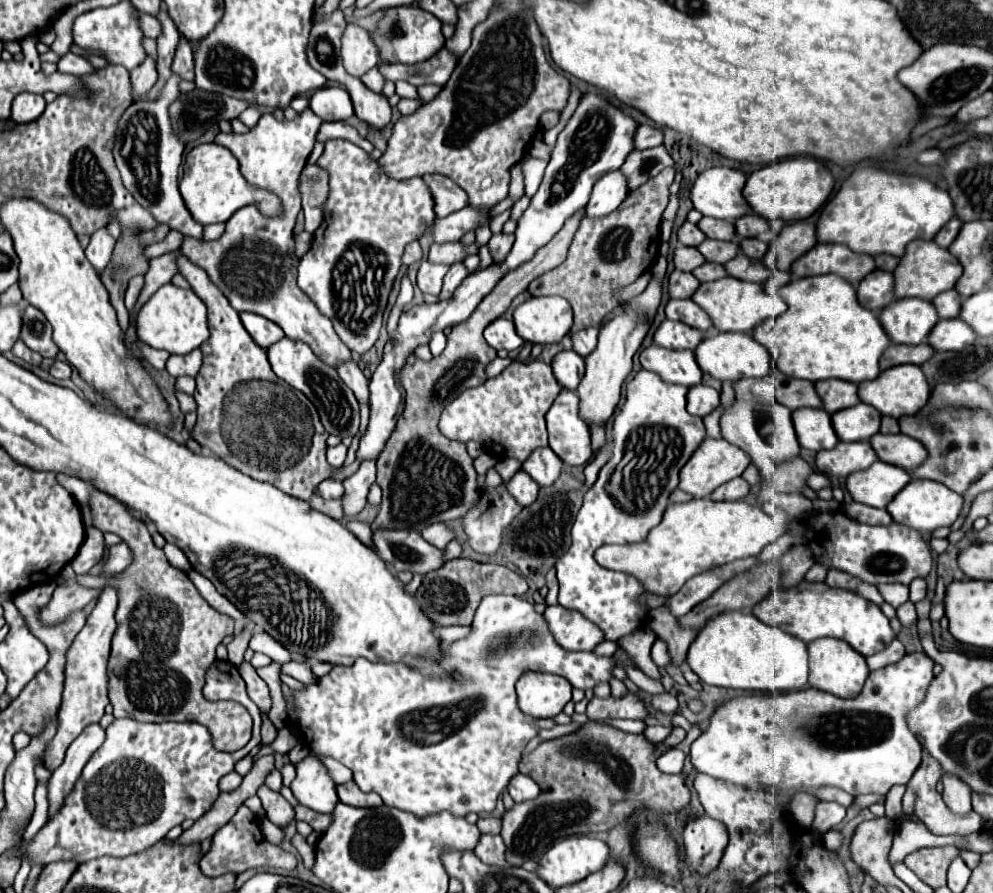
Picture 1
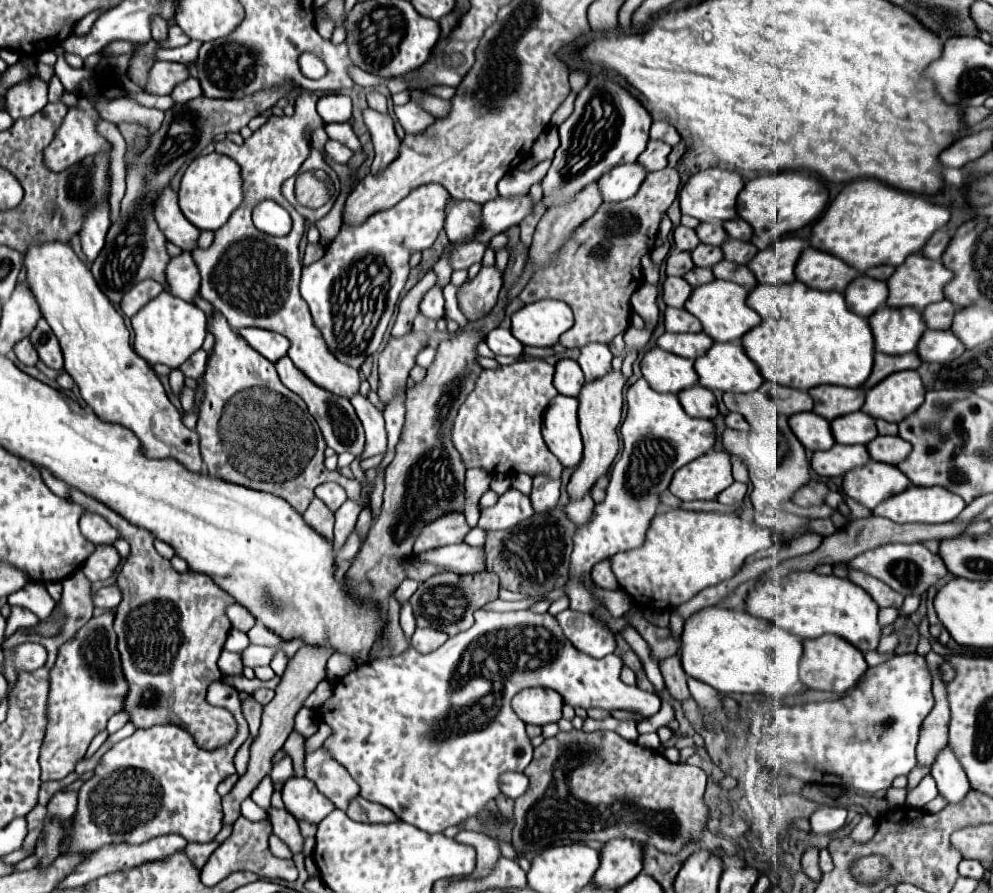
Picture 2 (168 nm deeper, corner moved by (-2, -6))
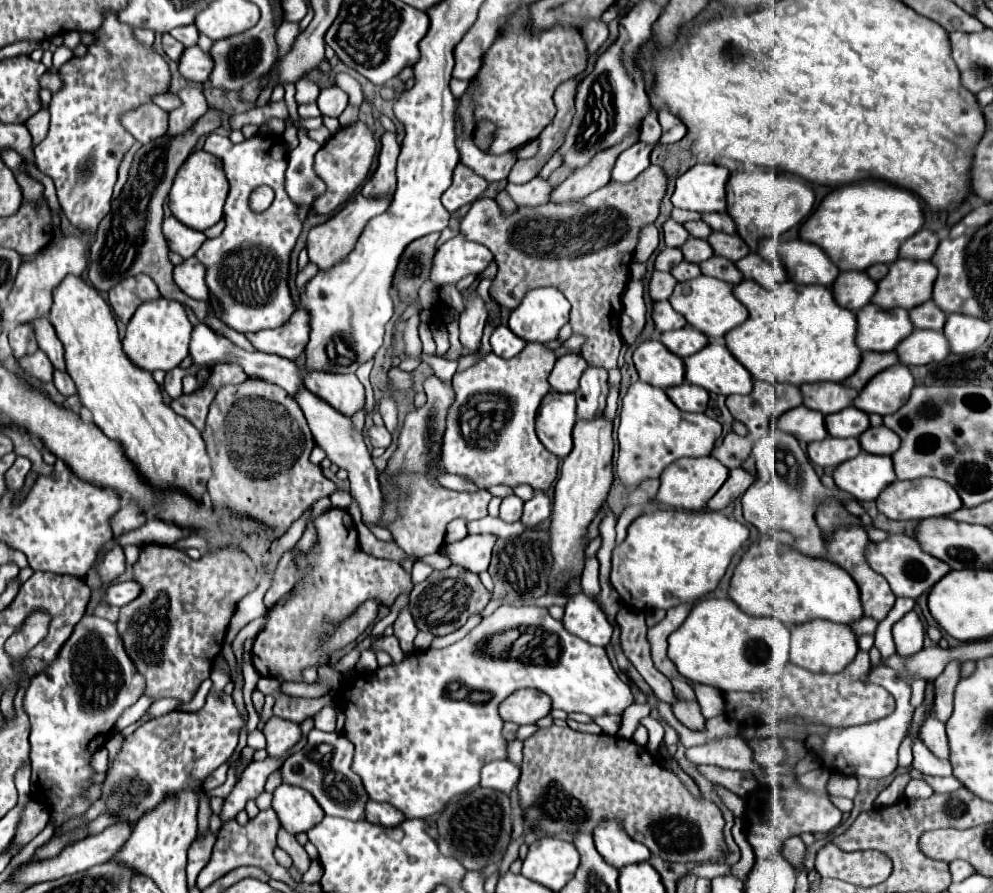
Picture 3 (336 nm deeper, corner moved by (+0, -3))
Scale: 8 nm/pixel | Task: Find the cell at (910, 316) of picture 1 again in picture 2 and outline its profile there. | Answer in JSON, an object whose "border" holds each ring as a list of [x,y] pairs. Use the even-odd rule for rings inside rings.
{"border":[[[883,306],[879,312],[875,312],[875,316],[869,316],[869,324],[871,332],[875,332],[875,350],[883,354],[913,352],[927,328],[921,314],[915,308],[891,308],[891,306]]]}

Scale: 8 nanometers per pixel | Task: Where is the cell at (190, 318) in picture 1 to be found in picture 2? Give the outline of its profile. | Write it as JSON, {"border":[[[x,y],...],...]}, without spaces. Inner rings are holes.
{"border":[[[161,292],[131,318],[131,326],[135,332],[133,348],[143,360],[147,360],[151,366],[165,364],[169,368],[179,368],[193,352],[201,348],[205,340],[207,318],[195,304],[179,300],[169,292]]]}

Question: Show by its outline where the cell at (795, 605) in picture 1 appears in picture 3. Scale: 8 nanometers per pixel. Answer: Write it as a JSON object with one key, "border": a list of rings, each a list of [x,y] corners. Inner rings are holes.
{"border":[[[771,539],[753,543],[747,549],[735,567],[729,595],[747,615],[775,617],[787,627],[813,619],[827,619],[849,627],[863,617],[859,587],[845,569],[827,559],[809,559]]]}

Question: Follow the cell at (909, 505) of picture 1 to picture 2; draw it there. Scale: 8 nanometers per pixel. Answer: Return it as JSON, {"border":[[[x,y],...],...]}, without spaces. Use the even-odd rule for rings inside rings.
{"border":[[[911,484],[907,490],[899,492],[899,496],[883,500],[883,504],[873,510],[873,514],[889,518],[897,524],[943,524],[955,520],[963,508],[965,502],[943,486],[921,488]]]}

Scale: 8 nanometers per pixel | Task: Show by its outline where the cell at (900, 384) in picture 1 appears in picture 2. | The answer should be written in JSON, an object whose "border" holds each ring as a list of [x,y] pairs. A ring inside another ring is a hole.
{"border":[[[916,370],[895,372],[867,390],[863,412],[887,422],[901,422],[923,404],[925,388]]]}

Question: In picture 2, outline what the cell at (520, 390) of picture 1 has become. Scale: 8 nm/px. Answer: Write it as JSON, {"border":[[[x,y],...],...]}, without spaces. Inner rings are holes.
{"border":[[[541,358],[519,360],[493,370],[483,370],[473,392],[455,418],[455,448],[465,468],[481,468],[491,474],[525,472],[559,480],[563,466],[549,452],[541,436],[543,412],[557,396],[553,386],[555,366]]]}

